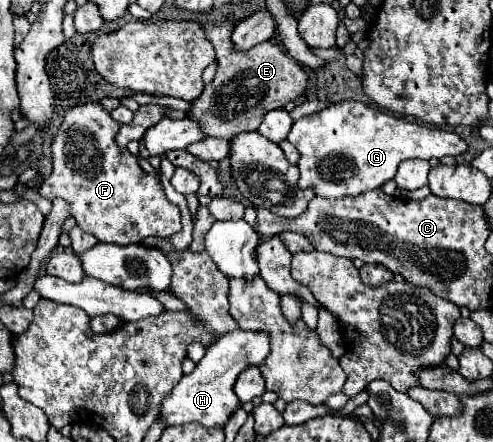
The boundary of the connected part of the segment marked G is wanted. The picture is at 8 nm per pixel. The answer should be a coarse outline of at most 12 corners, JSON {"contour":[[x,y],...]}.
{"contour":[[362,101],[292,125],[300,189],[380,189],[406,159],[458,157],[446,129]]}

